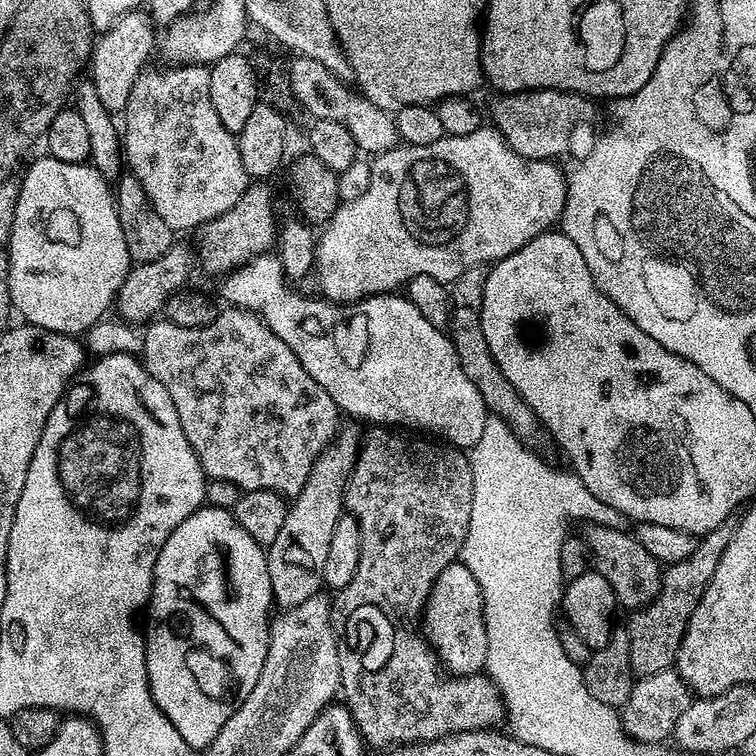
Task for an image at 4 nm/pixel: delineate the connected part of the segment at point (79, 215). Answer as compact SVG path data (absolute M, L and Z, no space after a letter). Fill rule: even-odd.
M49 154L42 155L41 160L36 160L28 169L23 169L24 176L20 180L20 193L18 194L18 207L14 210L14 230L10 234L6 245L8 254L8 265L10 274L8 275L8 285L10 286L10 298L12 307L17 313L24 315L23 319L27 323L45 328L51 332L61 332L67 336L79 337L87 333L88 329L94 327L99 320L105 319L109 315L108 307L117 303L120 295L122 282L126 282L126 274L132 269L133 260L130 258L130 250L126 250L126 238L122 234L122 226L118 222L118 210L116 209L116 198L110 182L91 163L85 162L75 164L74 162L60 162Z

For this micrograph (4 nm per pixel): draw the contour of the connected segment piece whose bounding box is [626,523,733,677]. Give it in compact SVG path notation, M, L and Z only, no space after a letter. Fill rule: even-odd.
M726 523L704 533L696 549L690 554L690 558L677 564L669 564L663 569L658 595L649 604L635 609L629 615L632 617L626 621L626 627L630 638L630 666L637 677L658 674L675 665L684 631L694 614L694 606L698 606L710 578L714 578L714 570L726 546L730 546L732 530L733 525Z

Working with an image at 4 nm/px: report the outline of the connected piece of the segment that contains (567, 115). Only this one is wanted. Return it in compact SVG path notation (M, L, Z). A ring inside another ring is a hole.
M535 88L533 92L513 92L499 97L500 101L492 108L492 120L497 132L507 140L514 154L522 154L522 158L531 160L555 161L568 148L572 140L572 131L579 124L592 120L596 116L596 108L591 99L581 96L579 92L559 92L553 88Z

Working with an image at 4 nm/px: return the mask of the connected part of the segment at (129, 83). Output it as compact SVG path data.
M137 10L128 12L122 18L118 18L118 22L114 22L114 26L108 31L99 33L98 39L95 41L92 58L90 61L90 78L94 82L94 90L98 90L98 98L102 100L102 106L113 114L123 113L124 108L128 105L130 98L130 90L134 90L134 82L138 79L141 72L145 71L148 59L152 56L152 47L157 47L158 32L154 27L152 17L147 11Z

